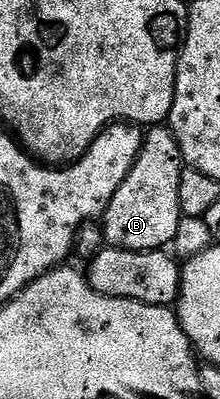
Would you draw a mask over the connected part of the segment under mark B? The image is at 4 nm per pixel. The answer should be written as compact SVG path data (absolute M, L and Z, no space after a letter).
M159 124L153 128L145 131L142 139L142 155L136 160L136 164L132 168L132 172L128 172L128 176L124 176L124 184L120 184L120 188L116 188L116 196L112 196L112 200L108 204L105 214L100 219L100 225L102 225L102 234L106 237L104 240L106 246L115 246L121 250L161 250L169 247L174 241L176 236L176 228L180 228L180 220L182 219L182 213L180 212L180 176L184 169L184 163L182 160L182 153L178 147L178 141L176 136L165 125Z

